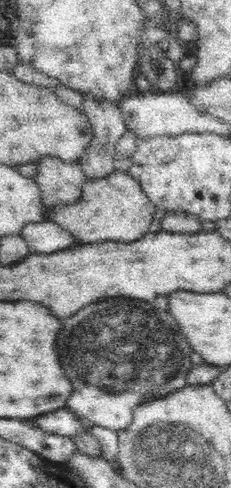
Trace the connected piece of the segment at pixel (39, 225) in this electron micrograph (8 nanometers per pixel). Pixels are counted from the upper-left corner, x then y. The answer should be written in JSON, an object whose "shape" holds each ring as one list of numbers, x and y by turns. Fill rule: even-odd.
{"shape":[[48,220,26,224,19,235,27,242,30,254,58,252,79,244,67,230]]}

